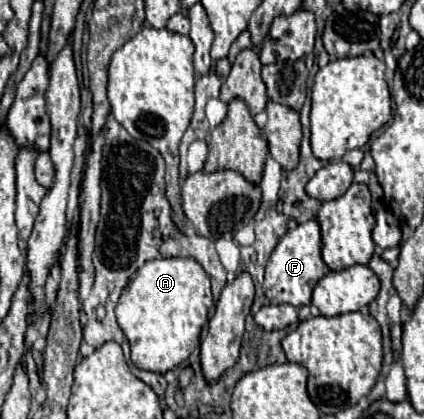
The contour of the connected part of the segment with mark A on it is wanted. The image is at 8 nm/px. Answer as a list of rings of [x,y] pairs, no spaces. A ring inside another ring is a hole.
[[[167,257],[145,263],[123,289],[115,309],[119,327],[131,345],[133,365],[153,373],[175,369],[199,345],[199,335],[211,307],[209,277],[195,259]]]

